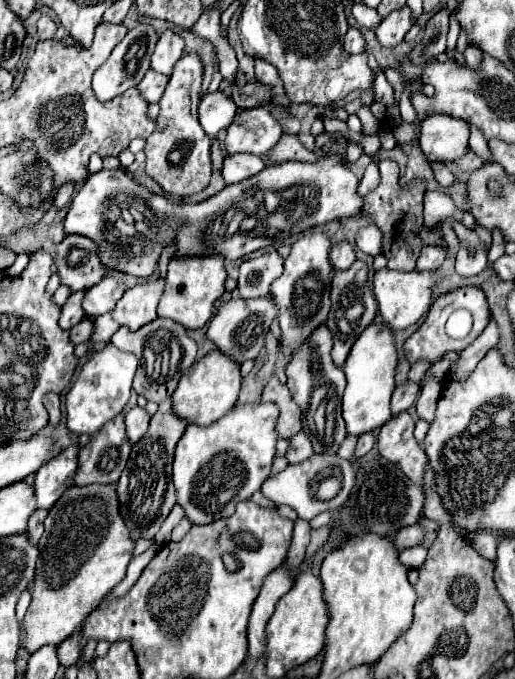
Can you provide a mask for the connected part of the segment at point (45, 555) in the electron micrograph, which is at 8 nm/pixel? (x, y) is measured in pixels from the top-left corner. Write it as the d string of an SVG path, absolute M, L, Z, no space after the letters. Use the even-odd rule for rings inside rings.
M114 485L66 489L46 517L44 547L40 543L38 549L38 573L32 585L32 603L22 623L24 643L20 643L28 653L36 653L44 645L60 645L124 579L134 541L120 517Z

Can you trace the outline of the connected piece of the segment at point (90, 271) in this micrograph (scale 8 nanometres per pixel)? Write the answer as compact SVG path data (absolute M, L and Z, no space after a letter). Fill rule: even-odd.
M68 235L58 247L56 247L56 273L62 281L62 285L70 287L72 291L90 289L98 281L104 279L104 265L98 259L98 247L82 237L82 235ZM72 249L82 249L86 255L80 263L70 265L68 255Z

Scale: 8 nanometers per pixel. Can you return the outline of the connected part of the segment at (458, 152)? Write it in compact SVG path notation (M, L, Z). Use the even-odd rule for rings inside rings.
M428 115L420 123L420 139L418 145L428 161L454 161L466 153L470 127L462 119L454 119L450 115Z

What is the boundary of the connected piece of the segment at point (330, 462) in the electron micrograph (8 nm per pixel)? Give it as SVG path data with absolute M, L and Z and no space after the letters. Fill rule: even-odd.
M314 453L314 455L308 457L306 461L296 463L296 465L288 465L282 473L278 473L278 475L266 479L264 485L262 485L262 493L264 493L268 499L272 499L276 505L290 505L290 507L294 507L294 509L298 511L298 517L300 517L300 519L310 521L310 519L314 519L316 515L320 515L322 511L334 511L334 509L342 507L342 503L344 503L346 497L350 495L350 489L354 487L354 469L356 469L356 467L354 467L350 461L346 461L346 459L338 457L338 455L318 455L318 453ZM328 467L338 467L338 469L342 471L342 489L340 489L340 493L338 493L334 499L330 499L330 501L318 501L318 499L314 497L312 481L316 479L318 473L322 473L322 471L328 469Z

